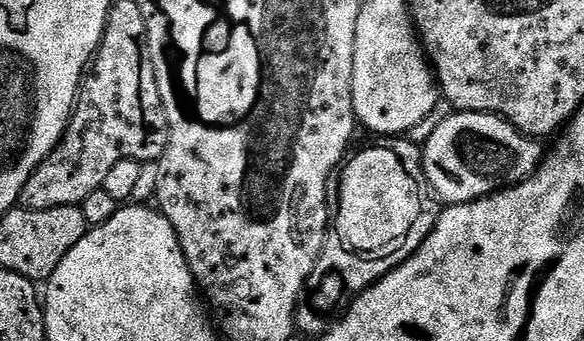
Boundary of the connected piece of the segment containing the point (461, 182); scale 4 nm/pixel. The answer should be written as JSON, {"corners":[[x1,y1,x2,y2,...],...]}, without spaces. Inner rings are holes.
{"corners":[[457,111,452,115,439,122,423,144,425,178,429,180,430,190,446,206,479,201,537,172,543,160,540,140,526,137,509,122,492,114]]}

